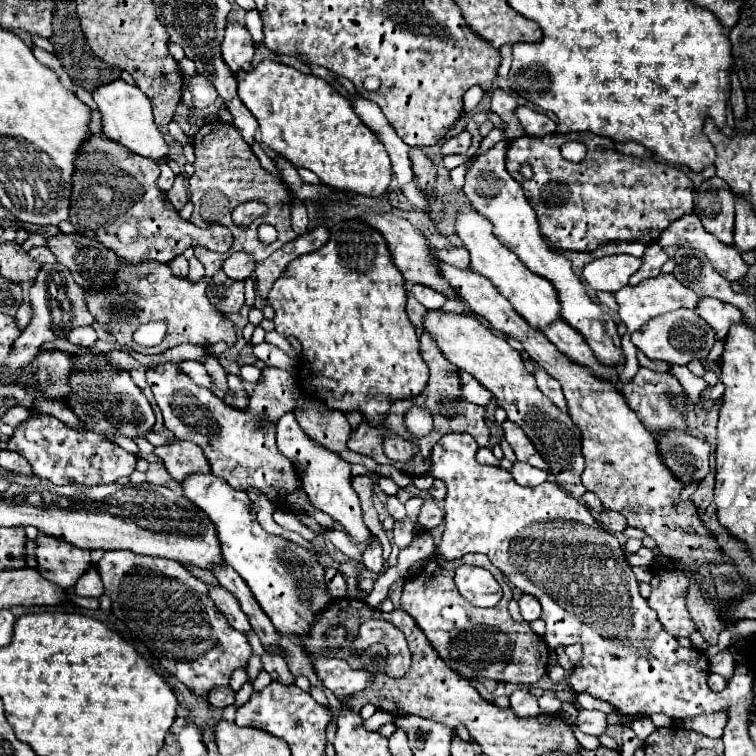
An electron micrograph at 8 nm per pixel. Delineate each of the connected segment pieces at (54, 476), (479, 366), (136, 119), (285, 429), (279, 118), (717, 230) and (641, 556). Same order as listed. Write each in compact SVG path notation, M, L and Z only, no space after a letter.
M31 412L31 418L15 430L13 438L7 442L7 448L27 458L33 472L53 484L111 484L121 476L131 476L137 462L137 456L125 452L113 442L107 442L105 438L99 438L99 434L71 430L57 418L37 412Z
M441 308L427 310L427 314L423 316L423 328L427 334L433 336L441 354L451 364L455 364L459 370L469 372L475 380L483 382L483 386L487 386L491 394L495 394L499 406L509 414L509 420L515 422L529 436L529 440L541 452L543 460L547 460L549 472L557 480L557 484L571 496L581 498L587 490L583 484L579 484L581 472L585 468L579 446L579 430L571 424L569 414L561 412L537 388L533 374L529 374L523 366L521 354L513 350L503 336L493 334L473 316L443 312Z
M115 80L115 82L95 90L93 100L97 102L99 112L103 116L103 130L105 130L107 138L119 142L127 150L131 150L135 154L141 154L145 158L151 158L151 160L167 158L169 144L165 142L159 126L153 122L153 112L151 112L149 98L137 86L129 86L123 80Z
M287 412L279 418L277 422L277 448L281 454L285 454L291 462L303 464L303 474L301 474L301 484L303 484L303 492L309 498L309 504L325 514L329 514L355 542L365 542L369 538L369 528L363 522L363 510L361 510L361 502L355 494L355 490L351 488L351 464L347 464L345 460L341 460L337 454L325 450L323 446L319 446L317 442L309 440L305 436L305 432L301 430L301 426L297 424L293 412Z
M263 60L249 72L239 72L237 76L239 98L251 110L259 122L261 140L275 154L289 160L295 168L307 168L315 172L321 184L339 190L353 192L361 196L379 198L389 190L391 184L391 160L385 146L375 138L375 134L363 126L357 114L351 110L351 102L341 96L331 84L313 74L303 74L291 66L285 66L277 60Z
M731 190L695 192L695 210L705 230L719 242L733 246L733 222L735 222L735 196Z
M641 548L637 554L629 556L629 562L631 562L633 566L651 566L651 564L655 562L655 558L657 558L657 556L659 556L659 554L657 554L655 550Z

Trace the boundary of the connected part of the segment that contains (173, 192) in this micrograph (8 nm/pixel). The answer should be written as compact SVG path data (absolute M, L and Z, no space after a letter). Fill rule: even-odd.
M177 176L177 180L175 180L175 184L171 186L171 190L165 192L165 194L167 194L167 202L173 204L175 210L181 210L181 208L185 206L185 202L189 200L189 198L187 198L187 188L185 188L185 184L183 184L183 176Z

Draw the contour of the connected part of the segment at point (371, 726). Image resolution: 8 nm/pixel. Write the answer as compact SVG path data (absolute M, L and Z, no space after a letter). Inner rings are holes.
M375 714L365 722L365 726L367 726L367 730L379 730L383 724L387 724L391 720L393 720L391 714Z

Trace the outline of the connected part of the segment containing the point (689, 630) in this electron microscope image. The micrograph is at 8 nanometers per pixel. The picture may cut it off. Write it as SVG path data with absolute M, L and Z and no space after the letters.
M659 568L649 584L651 594L647 604L657 612L663 628L675 638L691 636L697 626L685 604L689 580L675 568Z

